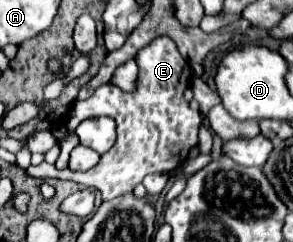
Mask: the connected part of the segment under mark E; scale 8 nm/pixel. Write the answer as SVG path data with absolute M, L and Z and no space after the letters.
M162 35L138 51L138 69L138 89L134 93L124 93L116 85L106 83L100 85L88 99L76 101L68 113L68 129L76 129L78 123L90 115L110 115L118 125L116 145L100 157L100 163L94 169L84 173L69 168L58 170L55 165L43 162L30 165L27 173L40 179L56 178L96 187L102 193L102 199L110 201L118 195L134 191L134 187L150 173L172 173L178 169L186 161L188 151L198 143L198 127L202 119L200 113L190 109L184 99L184 91L190 87L190 65L178 53L176 43Z

